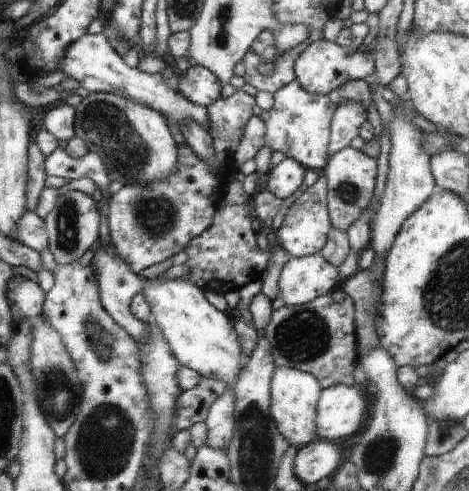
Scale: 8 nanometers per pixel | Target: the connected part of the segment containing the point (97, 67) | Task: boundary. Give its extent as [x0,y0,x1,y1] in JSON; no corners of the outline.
[57,33,210,132]

